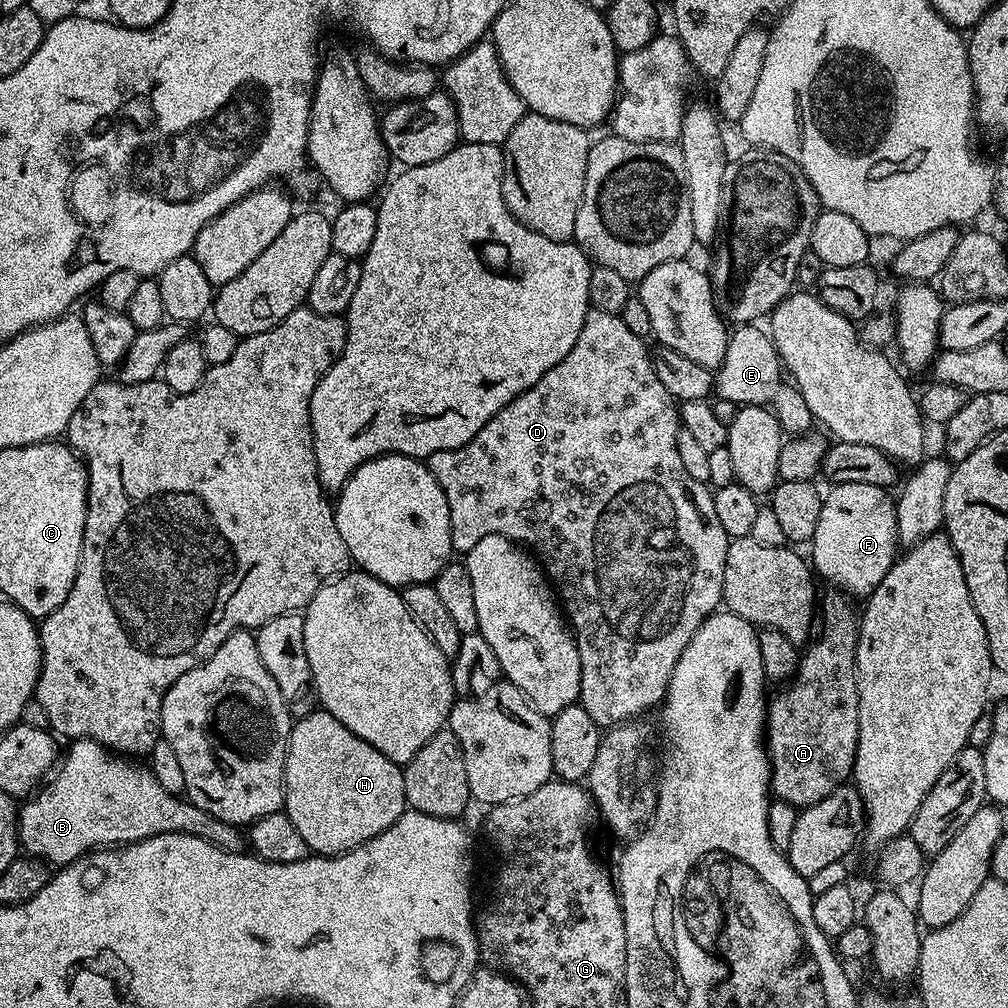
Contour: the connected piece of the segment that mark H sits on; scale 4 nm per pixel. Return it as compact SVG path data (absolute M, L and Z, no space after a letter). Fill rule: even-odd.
M313 710L310 715L301 716L293 723L292 733L288 736L288 753L284 759L283 811L287 812L290 822L294 822L294 826L298 826L298 834L302 834L309 853L321 856L341 856L342 853L354 850L370 838L382 834L382 830L394 826L394 822L405 810L406 790L404 789L404 769L401 765L394 763L390 758L386 758L386 754L374 750L374 746L370 746L370 742L362 742L362 738L358 738L358 734L346 730L346 726L342 726L342 722L338 722L338 718L334 718L329 712Z

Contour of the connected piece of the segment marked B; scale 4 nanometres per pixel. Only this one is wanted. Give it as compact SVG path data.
M76 738L69 744L72 745L68 748L68 757L65 760L63 757L59 761L51 779L35 795L19 805L18 844L23 851L24 848L28 851L25 853L29 857L47 862L49 865L67 866L77 863L81 859L80 855L83 857L93 850L104 850L109 846L127 846L141 840L149 840L150 837L158 834L171 832L185 832L197 836L214 846L225 848L228 852L241 851L242 832L237 825L222 822L206 810L194 806L191 800L162 790L158 778L154 778L151 767L144 765L143 768L140 762L133 762L105 748L97 740Z

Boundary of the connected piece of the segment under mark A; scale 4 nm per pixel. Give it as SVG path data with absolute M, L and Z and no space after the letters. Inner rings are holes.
M840 590L823 593L822 603L818 608L818 632L820 637L809 639L806 647L799 653L796 665L796 675L783 685L784 688L776 697L769 699L766 704L766 755L770 765L770 792L775 799L790 802L798 810L808 808L811 804L822 802L829 794L841 787L851 777L852 767L856 765L856 747L858 746L858 686L856 685L856 637L858 635L858 612L852 609L852 604L847 595Z

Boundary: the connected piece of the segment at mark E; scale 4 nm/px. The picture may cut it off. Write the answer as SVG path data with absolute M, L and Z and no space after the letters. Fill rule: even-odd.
M756 324L739 325L728 339L727 352L714 376L714 392L732 406L762 405L771 408L788 434L805 431L807 408L802 394L783 374L771 335Z

